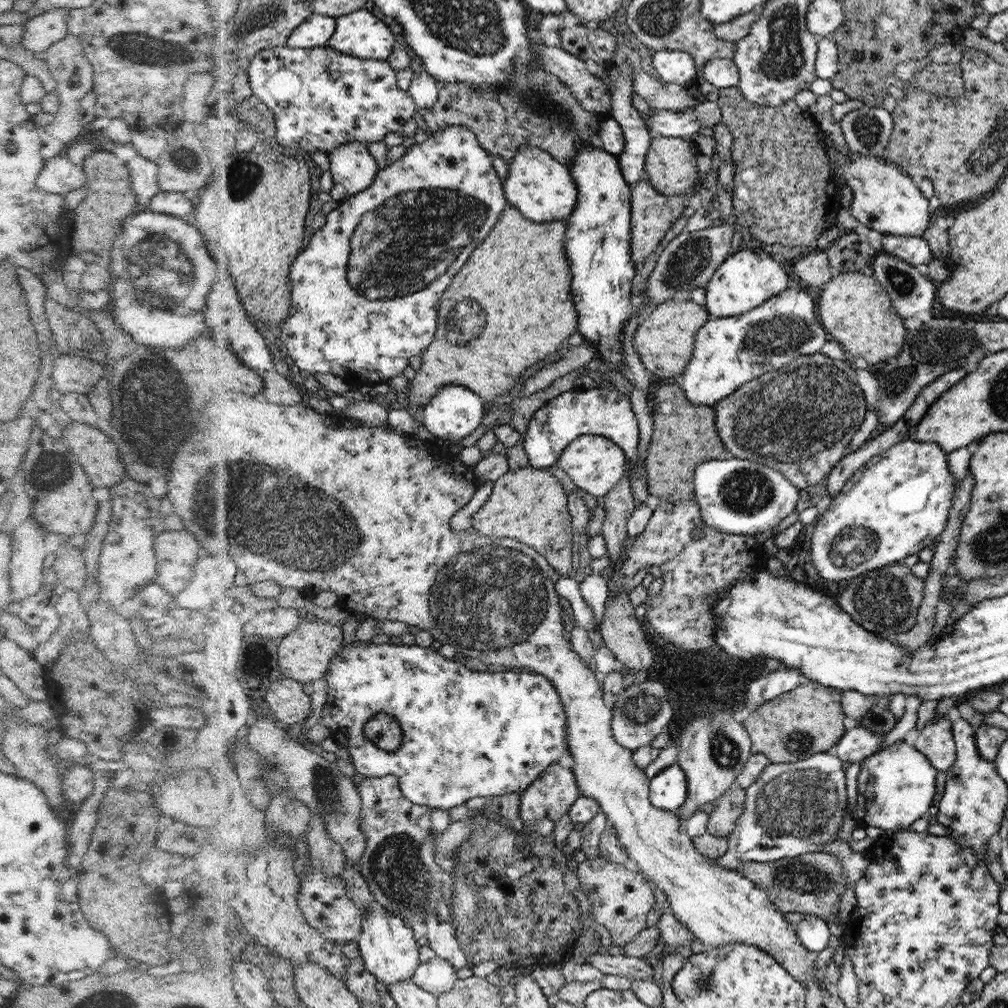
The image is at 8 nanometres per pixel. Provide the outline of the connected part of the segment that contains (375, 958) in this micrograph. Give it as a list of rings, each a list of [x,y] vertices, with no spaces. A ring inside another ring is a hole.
[[[379,903],[367,912],[367,918],[363,923],[363,933],[358,943],[367,969],[373,972],[388,988],[405,982],[405,980],[413,980],[423,965],[420,962],[422,950],[420,950],[418,940],[414,938],[412,927],[403,917],[396,916],[394,912]]]

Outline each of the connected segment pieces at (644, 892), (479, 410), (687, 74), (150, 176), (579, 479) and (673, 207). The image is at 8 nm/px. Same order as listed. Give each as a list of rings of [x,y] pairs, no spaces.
[[[600,854],[591,856],[577,867],[580,886],[592,906],[593,920],[608,929],[614,945],[623,947],[647,927],[646,915],[655,904],[655,894],[644,875],[612,863]]]
[[[452,384],[443,388],[433,397],[432,402],[423,409],[423,421],[427,430],[439,439],[449,439],[451,442],[464,440],[468,434],[472,434],[484,417],[485,400],[479,393],[462,384]]]
[[[678,50],[655,51],[652,64],[656,74],[671,85],[691,88],[696,82],[697,68],[691,53]]]
[[[138,155],[127,163],[130,182],[136,193],[138,206],[148,206],[153,196],[160,191],[157,182],[157,164]]]
[[[587,434],[579,436],[563,449],[557,465],[578,488],[594,497],[605,497],[627,474],[628,460],[626,453],[615,441],[605,436]]]
[[[644,178],[632,187],[632,256],[636,264],[644,263],[662,242],[666,232],[680,216],[683,216],[690,194],[665,196],[650,181]]]

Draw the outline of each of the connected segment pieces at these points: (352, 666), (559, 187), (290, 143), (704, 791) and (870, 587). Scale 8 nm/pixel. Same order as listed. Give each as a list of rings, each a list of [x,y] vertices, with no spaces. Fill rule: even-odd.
[[[369,642],[352,643],[345,646],[343,651],[336,656],[328,676],[325,678],[325,683],[328,684],[329,691],[327,692],[327,702],[322,711],[324,716],[324,724],[334,731],[333,737],[343,744],[353,757],[356,772],[364,774],[370,778],[380,778],[382,776],[396,775],[401,778],[401,787],[412,802],[420,806],[429,806],[432,808],[441,808],[450,810],[456,806],[462,806],[466,800],[474,796],[504,796],[511,792],[522,793],[526,791],[544,771],[547,771],[562,754],[568,752],[567,741],[567,716],[564,716],[564,708],[560,704],[558,690],[547,677],[540,676],[538,673],[526,673],[516,671],[503,672],[482,672],[473,671],[465,666],[464,662],[454,662],[450,658],[446,658],[444,654],[440,654],[436,648],[425,648],[424,646],[398,646],[396,644],[370,644]],[[378,713],[388,713],[396,717],[405,730],[405,741],[396,752],[386,752],[382,748],[377,748],[376,744],[372,743],[365,733],[366,725],[369,720],[372,720]]]
[[[532,146],[521,147],[508,164],[508,175],[504,180],[508,203],[519,210],[528,220],[550,222],[570,219],[578,203],[578,185],[571,176],[570,168],[555,160],[543,149]]]
[[[330,44],[325,47],[311,48],[310,50],[307,48],[292,48],[289,45],[264,49],[260,51],[258,56],[252,61],[250,75],[251,85],[255,94],[274,111],[277,120],[279,143],[282,144],[282,146],[286,148],[287,153],[290,154],[314,154],[320,150],[323,150],[326,154],[330,154],[334,153],[334,150],[340,146],[356,141],[366,144],[385,141],[388,134],[402,130],[402,128],[406,126],[406,122],[408,122],[416,112],[420,112],[420,106],[415,102],[415,97],[411,95],[410,91],[404,90],[399,85],[399,72],[394,70],[393,66],[390,66],[390,62],[387,60],[355,57],[332,47]]]
[[[724,709],[716,711],[714,715],[708,715],[700,717],[699,719],[693,719],[689,722],[688,726],[682,731],[680,735],[680,743],[678,747],[678,759],[677,764],[683,769],[687,775],[688,780],[688,795],[686,802],[683,803],[683,810],[687,812],[687,816],[691,817],[695,812],[701,810],[704,804],[714,804],[714,801],[718,801],[721,796],[733,785],[738,778],[740,771],[746,767],[747,761],[751,759],[754,751],[751,748],[751,737],[747,729],[743,727],[743,723],[734,719],[734,713],[732,709]]]
[[[903,562],[868,571],[843,584],[848,586],[837,603],[844,612],[850,614],[856,624],[862,625],[868,632],[894,641],[899,634],[908,632],[914,626],[918,608],[921,607],[920,602],[923,602],[922,590],[925,590],[925,586],[922,579]],[[886,626],[900,626],[900,628],[886,628]]]

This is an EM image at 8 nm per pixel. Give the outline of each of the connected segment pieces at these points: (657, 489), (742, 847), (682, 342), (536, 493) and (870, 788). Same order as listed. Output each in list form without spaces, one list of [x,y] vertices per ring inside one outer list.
[[[677,384],[660,386],[652,394],[653,434],[645,459],[648,492],[658,500],[694,500],[695,470],[705,460],[727,457],[726,446],[717,430],[715,409],[705,404],[692,404]]]
[[[831,751],[820,752],[819,754],[810,756],[810,758],[806,760],[800,760],[799,762],[794,763],[769,763],[766,770],[763,771],[763,774],[756,779],[756,782],[745,789],[745,811],[736,821],[735,827],[731,830],[731,833],[727,836],[728,846],[726,854],[716,858],[716,863],[720,865],[720,867],[732,869],[742,875],[742,877],[746,877],[744,876],[744,872],[740,870],[740,865],[747,860],[750,862],[772,862],[773,860],[778,860],[780,858],[794,858],[795,856],[800,856],[800,854],[820,852],[828,843],[836,840],[838,828],[840,828],[840,820],[842,820],[842,810],[844,810],[844,806],[846,806],[846,780],[844,780],[844,768],[842,768],[842,766],[844,766],[842,760],[839,760],[839,758],[832,754]]]
[[[691,300],[664,301],[644,316],[632,331],[632,343],[642,364],[655,377],[672,378],[682,375],[688,367],[695,350],[695,336],[708,321],[705,306],[698,306]]]
[[[534,467],[508,471],[493,481],[489,499],[473,514],[471,526],[482,536],[512,538],[531,545],[542,554],[560,574],[572,570],[572,522],[566,508],[566,490],[546,469]]]
[[[896,741],[894,744],[877,751],[862,762],[857,776],[856,818],[864,826],[876,826],[886,832],[908,829],[912,822],[922,818],[934,802],[936,796],[936,768],[932,768],[926,754],[919,752],[915,745]]]

